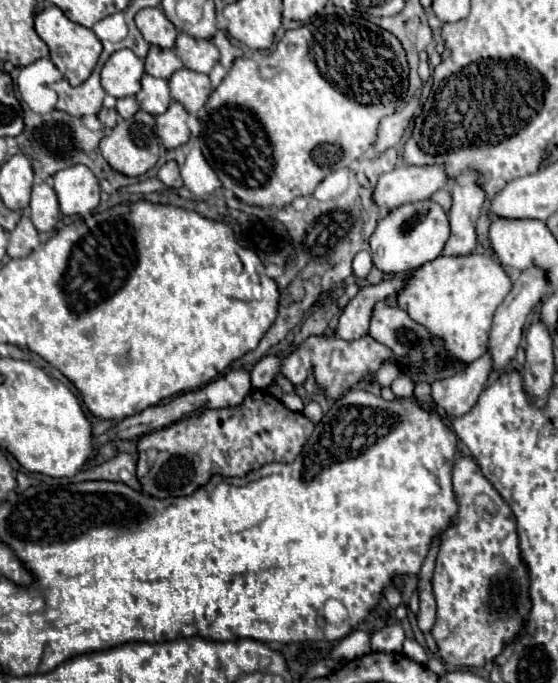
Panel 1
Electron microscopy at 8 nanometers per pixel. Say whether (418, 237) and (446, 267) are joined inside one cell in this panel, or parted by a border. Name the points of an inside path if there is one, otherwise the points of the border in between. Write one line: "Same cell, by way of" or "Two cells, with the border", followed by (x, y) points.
Two cells, with the border (404, 276), (409, 275), (410, 272), (419, 268), (422, 264), (435, 260), (441, 255)

